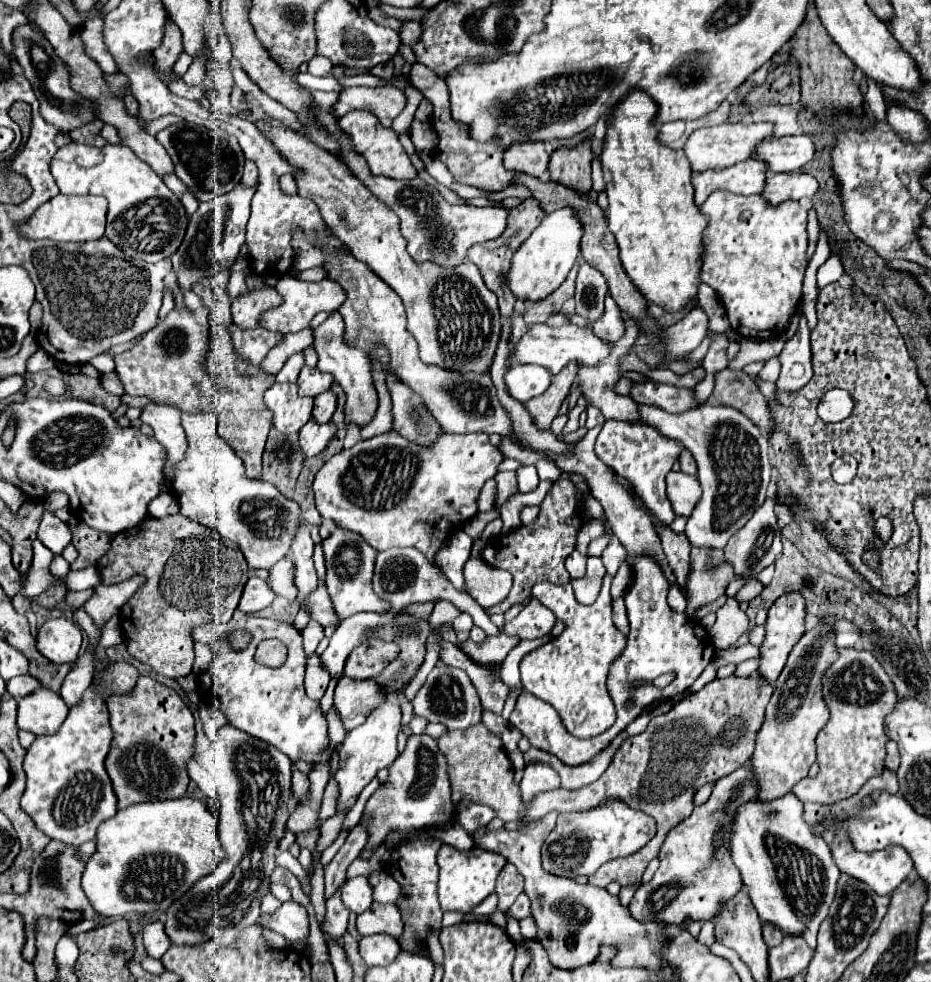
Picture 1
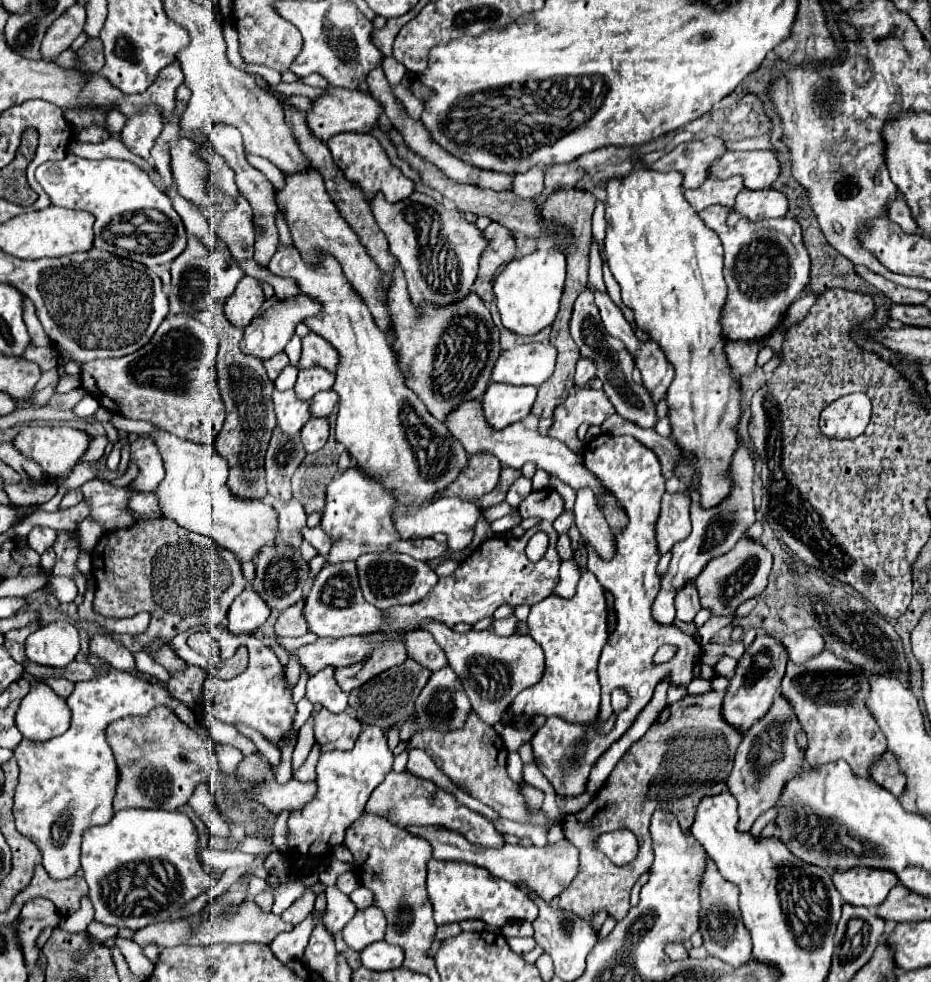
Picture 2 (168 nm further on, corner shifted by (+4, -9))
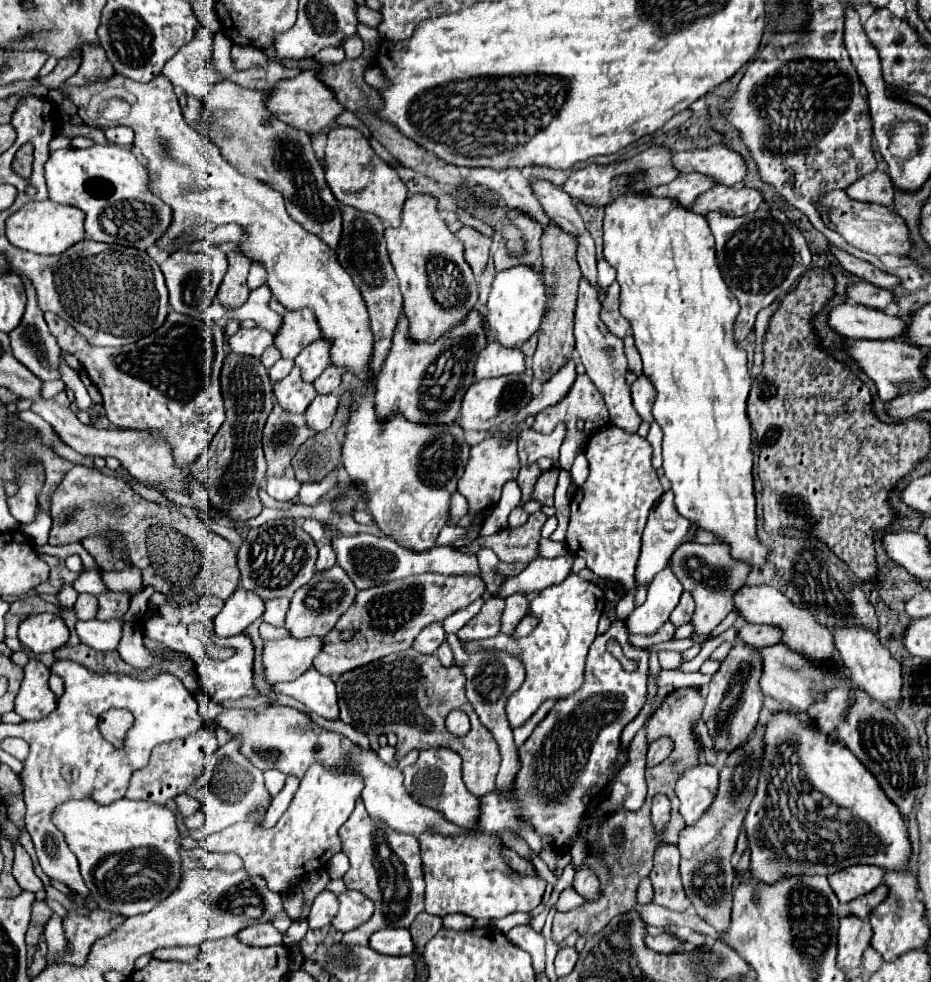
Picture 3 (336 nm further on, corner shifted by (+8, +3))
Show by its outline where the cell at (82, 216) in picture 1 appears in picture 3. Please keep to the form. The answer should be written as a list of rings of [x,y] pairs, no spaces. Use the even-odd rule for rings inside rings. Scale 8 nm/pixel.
[[[51,199],[31,201],[7,219],[5,233],[13,247],[19,247],[23,251],[31,251],[37,255],[59,255],[85,237],[83,221],[85,221],[85,213],[81,213],[71,205],[61,205]]]

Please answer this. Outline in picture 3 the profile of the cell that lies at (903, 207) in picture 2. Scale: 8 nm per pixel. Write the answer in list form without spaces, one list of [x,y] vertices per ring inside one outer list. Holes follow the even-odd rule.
[[[873,171],[869,175],[863,175],[853,185],[849,185],[845,193],[855,201],[881,203],[885,207],[893,205],[893,183],[891,177],[883,171]]]

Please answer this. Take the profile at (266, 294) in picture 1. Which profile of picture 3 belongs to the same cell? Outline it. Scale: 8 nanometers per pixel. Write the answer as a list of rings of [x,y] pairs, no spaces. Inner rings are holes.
[[[229,251],[227,261],[229,261],[229,269],[217,291],[217,299],[223,307],[233,309],[233,307],[241,307],[249,297],[247,273],[249,273],[251,261],[237,251]]]

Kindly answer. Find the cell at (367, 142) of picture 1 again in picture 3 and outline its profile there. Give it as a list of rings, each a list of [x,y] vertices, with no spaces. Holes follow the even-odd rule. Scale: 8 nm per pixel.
[[[339,125],[333,127],[325,147],[325,179],[341,205],[375,213],[385,227],[401,225],[401,209],[407,199],[407,187],[397,177],[397,171],[375,155],[361,131]]]

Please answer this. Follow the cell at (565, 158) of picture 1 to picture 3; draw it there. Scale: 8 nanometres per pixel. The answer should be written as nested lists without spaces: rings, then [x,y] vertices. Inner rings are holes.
[[[551,223],[543,231],[541,239],[541,249],[543,249],[543,275],[545,275],[545,285],[551,289],[551,295],[547,299],[547,313],[541,321],[541,327],[537,331],[539,335],[539,345],[533,355],[533,375],[539,381],[547,381],[565,361],[571,359],[571,353],[575,349],[575,339],[573,339],[573,317],[575,317],[575,301],[577,301],[577,285],[581,279],[581,271],[575,259],[577,245],[573,245],[573,237],[569,237],[563,229],[559,229],[555,223]]]

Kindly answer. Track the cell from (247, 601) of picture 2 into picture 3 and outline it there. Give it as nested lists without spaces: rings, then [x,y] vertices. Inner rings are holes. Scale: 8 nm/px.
[[[237,589],[225,601],[221,613],[215,617],[215,633],[219,637],[239,635],[261,615],[263,615],[263,599],[245,589]]]

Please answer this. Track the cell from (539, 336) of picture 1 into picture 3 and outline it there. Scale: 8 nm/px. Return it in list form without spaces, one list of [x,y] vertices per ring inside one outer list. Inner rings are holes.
[[[491,341],[475,361],[475,381],[521,371],[525,371],[521,349],[505,349],[503,345],[497,345],[497,341]]]

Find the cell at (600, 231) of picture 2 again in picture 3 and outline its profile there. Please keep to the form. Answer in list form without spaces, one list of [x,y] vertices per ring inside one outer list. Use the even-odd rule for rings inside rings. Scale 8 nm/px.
[[[603,259],[597,263],[597,287],[601,291],[607,291],[609,285],[615,281],[615,271],[611,269],[611,265]]]

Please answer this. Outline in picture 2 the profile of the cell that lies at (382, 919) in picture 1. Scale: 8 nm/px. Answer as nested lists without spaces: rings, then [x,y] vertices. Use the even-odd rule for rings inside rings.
[[[369,907],[369,909],[357,911],[357,915],[345,925],[343,939],[351,949],[361,951],[375,941],[383,941],[385,931],[387,931],[385,915],[377,907]]]

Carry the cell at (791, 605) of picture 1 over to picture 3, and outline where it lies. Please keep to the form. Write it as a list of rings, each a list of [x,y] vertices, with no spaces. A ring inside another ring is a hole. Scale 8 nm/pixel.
[[[741,641],[729,651],[727,659],[721,663],[719,671],[709,681],[709,693],[705,699],[705,709],[701,719],[709,729],[709,737],[713,739],[713,747],[717,751],[731,753],[741,747],[749,735],[755,731],[759,711],[763,707],[763,693],[759,689],[761,675],[761,657],[757,649],[749,649],[749,645],[741,645]]]

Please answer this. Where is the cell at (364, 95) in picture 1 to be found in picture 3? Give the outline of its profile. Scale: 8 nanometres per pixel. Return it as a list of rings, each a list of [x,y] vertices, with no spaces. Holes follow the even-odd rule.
[[[301,71],[295,77],[277,81],[267,91],[267,109],[279,121],[283,121],[287,125],[293,125],[297,129],[303,129],[309,135],[313,135],[313,133],[321,131],[323,127],[331,125],[335,121],[335,117],[343,111],[341,105],[337,105],[337,101],[333,101],[333,93],[329,93],[329,89],[325,89],[325,85],[321,85],[321,81],[317,81],[313,71]]]

